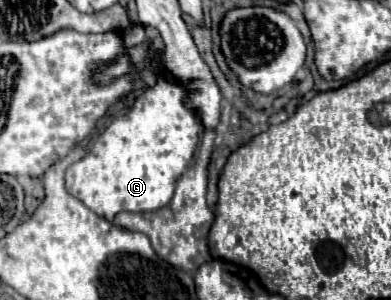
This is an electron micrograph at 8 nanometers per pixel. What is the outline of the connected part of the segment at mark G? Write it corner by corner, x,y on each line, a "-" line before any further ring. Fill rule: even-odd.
159,55
151,61
157,83
147,87
123,117
117,117
95,141
91,151
67,169
65,187
97,215
113,221
121,211
155,211
169,203
175,181
187,169
203,129
197,113
187,107
187,89
161,69

